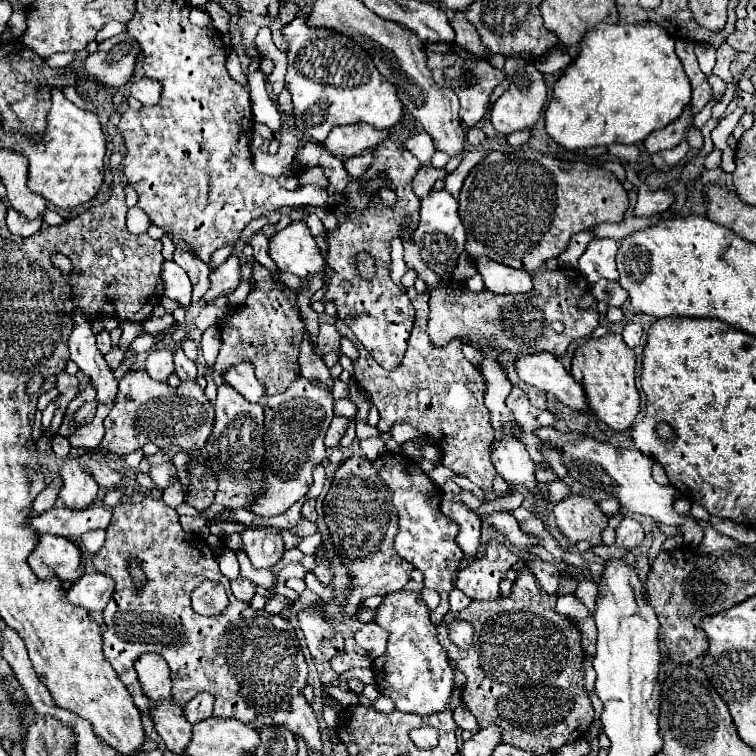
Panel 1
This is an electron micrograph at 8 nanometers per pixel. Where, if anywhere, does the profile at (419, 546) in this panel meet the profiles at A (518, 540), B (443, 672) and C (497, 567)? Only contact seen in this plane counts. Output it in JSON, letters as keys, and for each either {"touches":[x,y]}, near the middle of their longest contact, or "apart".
{"A":"apart","B":{"touches":[431,620]},"C":{"touches":[455,573]}}

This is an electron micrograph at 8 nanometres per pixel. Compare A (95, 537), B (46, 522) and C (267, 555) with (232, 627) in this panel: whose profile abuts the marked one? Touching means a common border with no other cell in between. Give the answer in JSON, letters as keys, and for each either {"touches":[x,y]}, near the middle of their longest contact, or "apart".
{"A":{"touches":[102,543]},"B":{"touches":[110,518]},"C":"apart"}

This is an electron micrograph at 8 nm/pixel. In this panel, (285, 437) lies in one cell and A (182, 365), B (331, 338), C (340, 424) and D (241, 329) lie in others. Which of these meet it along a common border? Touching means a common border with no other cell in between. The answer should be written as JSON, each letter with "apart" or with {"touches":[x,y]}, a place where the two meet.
{"A":"apart","B":"apart","C":{"touches":[326,433]},"D":{"touches":[283,390]}}

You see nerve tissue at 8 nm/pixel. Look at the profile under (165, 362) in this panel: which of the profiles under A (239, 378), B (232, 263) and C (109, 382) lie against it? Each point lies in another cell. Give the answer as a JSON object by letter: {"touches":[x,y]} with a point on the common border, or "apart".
{"A":"apart","B":"apart","C":"apart"}

